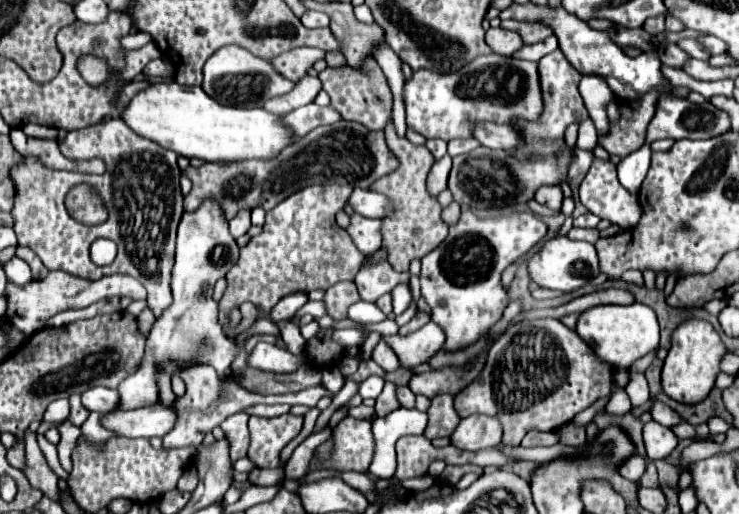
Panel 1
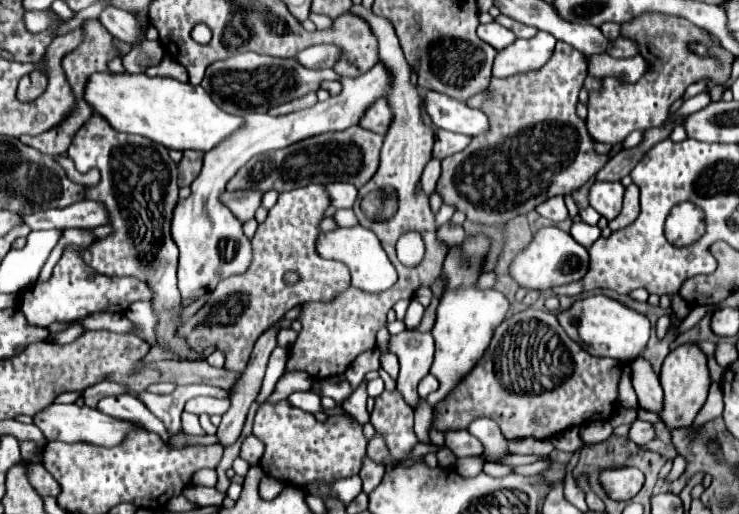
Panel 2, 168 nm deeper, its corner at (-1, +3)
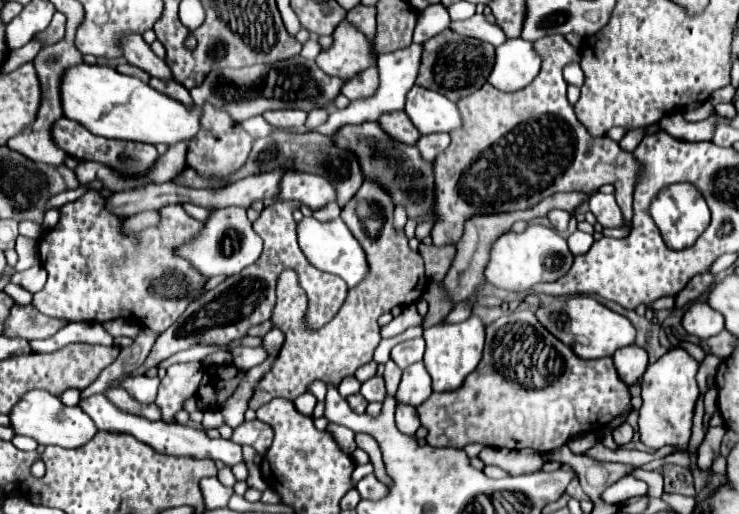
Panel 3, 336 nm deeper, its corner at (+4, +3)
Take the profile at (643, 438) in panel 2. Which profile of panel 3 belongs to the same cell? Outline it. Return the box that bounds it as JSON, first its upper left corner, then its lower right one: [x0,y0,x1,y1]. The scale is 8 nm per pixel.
[612,422,634,446]

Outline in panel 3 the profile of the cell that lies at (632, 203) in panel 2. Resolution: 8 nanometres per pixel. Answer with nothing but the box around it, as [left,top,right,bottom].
[432,36,642,246]

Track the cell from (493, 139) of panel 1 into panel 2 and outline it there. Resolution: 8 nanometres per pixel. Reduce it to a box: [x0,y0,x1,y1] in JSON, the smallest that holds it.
[425,92,489,136]

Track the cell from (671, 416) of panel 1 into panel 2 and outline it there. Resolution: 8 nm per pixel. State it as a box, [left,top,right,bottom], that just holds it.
[631,356,663,414]

